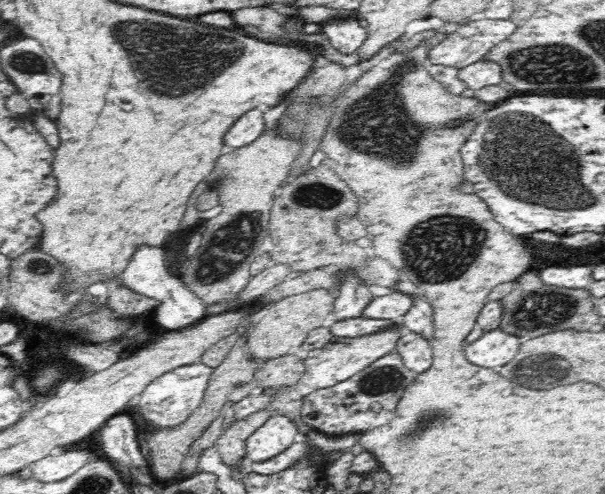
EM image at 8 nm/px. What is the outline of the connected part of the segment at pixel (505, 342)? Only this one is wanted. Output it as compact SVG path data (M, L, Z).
M498 328L482 333L478 340L464 346L464 356L475 366L498 370L518 354L520 341L520 337Z

